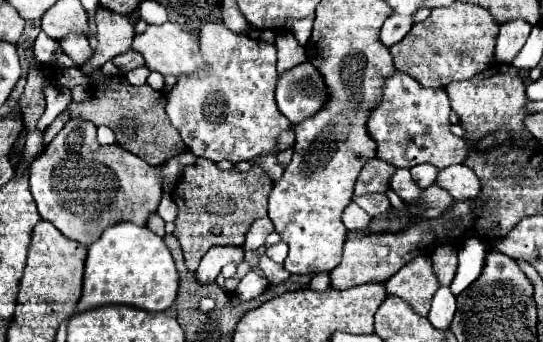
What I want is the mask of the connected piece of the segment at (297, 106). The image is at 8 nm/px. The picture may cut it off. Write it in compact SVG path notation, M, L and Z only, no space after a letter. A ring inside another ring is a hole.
M308 61L280 75L276 95L278 95L280 113L292 125L298 125L300 121L316 115L316 111L328 99L322 75Z

